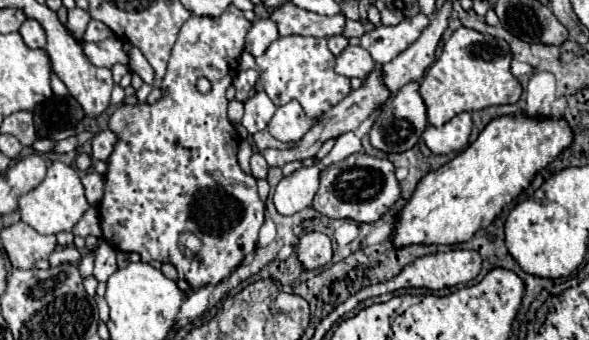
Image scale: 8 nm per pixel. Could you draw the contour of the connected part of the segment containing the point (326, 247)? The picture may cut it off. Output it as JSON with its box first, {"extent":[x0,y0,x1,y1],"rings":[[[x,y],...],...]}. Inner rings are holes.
{"extent":[296,232,332,270],"rings":[[[306,232],[300,236],[296,246],[298,260],[306,270],[320,268],[332,260],[332,244],[330,238],[322,232]]]}

